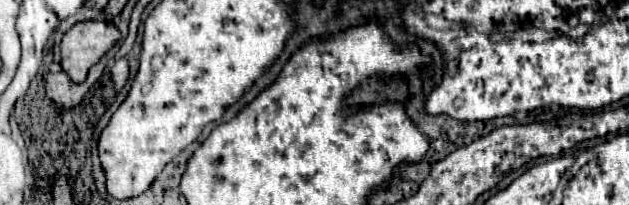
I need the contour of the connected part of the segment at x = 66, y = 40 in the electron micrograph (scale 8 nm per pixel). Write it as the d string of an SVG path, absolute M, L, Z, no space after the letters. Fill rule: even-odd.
M105 20L75 24L61 40L61 66L71 82L83 82L87 70L97 64L121 38L117 26Z

